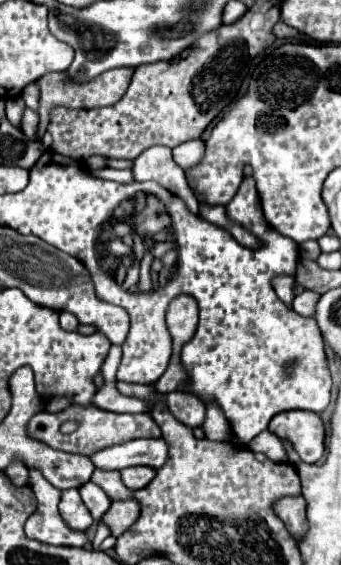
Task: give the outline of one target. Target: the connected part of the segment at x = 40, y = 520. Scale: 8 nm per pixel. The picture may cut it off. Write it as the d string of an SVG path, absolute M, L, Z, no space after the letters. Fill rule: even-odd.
M30 471L30 481L28 483L36 493L38 509L26 521L26 535L30 539L38 539L42 543L84 547L86 541L88 541L88 533L70 529L58 513L61 491L50 485L42 477L42 473L34 473L34 471Z

